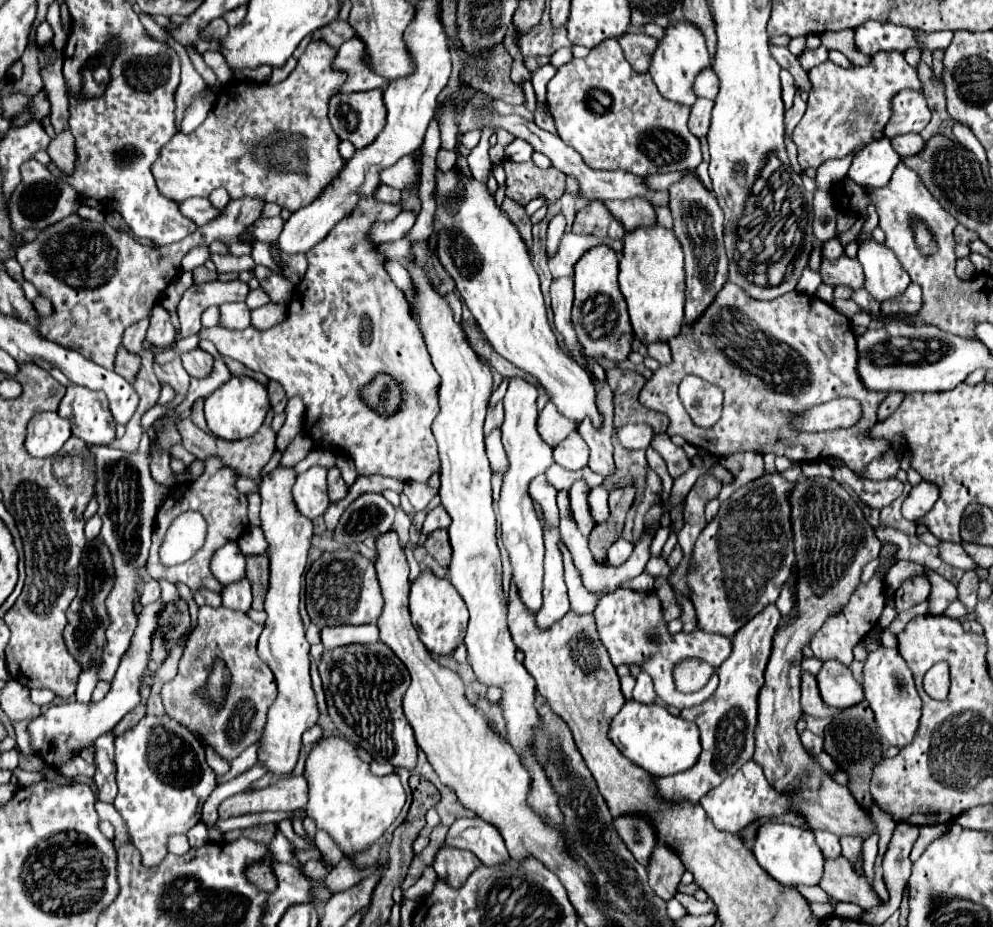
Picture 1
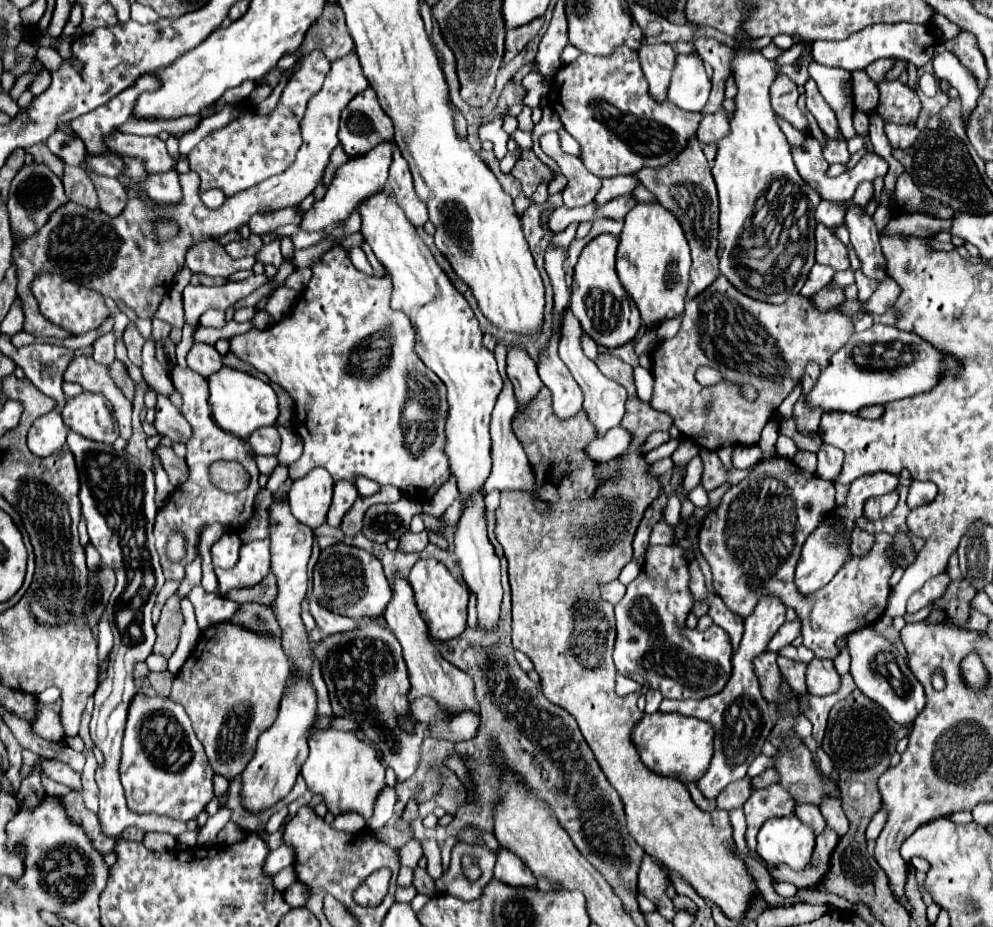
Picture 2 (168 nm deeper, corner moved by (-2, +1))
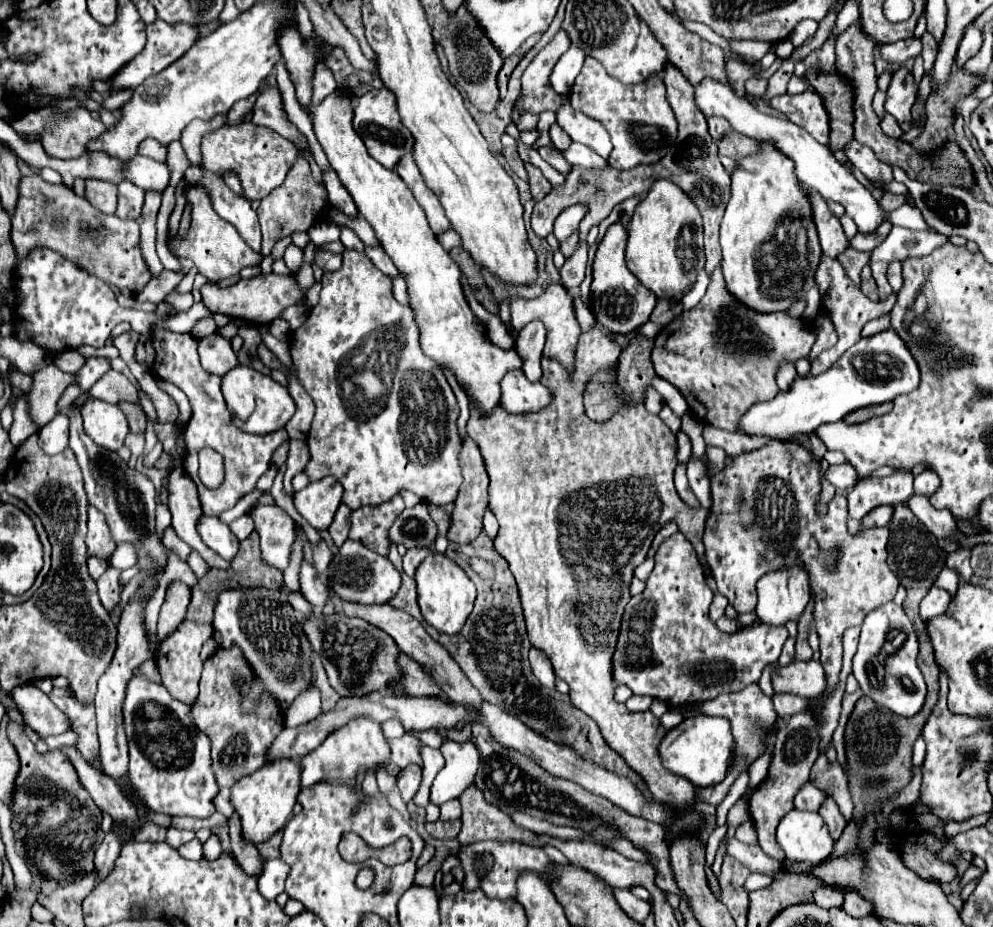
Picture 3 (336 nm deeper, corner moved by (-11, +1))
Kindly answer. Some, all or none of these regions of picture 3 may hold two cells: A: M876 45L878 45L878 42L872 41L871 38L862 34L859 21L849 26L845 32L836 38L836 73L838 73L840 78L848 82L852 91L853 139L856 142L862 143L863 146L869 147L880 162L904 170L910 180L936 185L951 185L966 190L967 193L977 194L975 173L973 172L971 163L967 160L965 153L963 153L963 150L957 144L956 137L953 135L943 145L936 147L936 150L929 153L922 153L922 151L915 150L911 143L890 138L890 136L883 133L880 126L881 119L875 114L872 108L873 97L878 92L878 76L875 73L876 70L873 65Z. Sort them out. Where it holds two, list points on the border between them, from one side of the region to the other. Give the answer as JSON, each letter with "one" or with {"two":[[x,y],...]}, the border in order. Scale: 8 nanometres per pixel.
{"A":"one"}

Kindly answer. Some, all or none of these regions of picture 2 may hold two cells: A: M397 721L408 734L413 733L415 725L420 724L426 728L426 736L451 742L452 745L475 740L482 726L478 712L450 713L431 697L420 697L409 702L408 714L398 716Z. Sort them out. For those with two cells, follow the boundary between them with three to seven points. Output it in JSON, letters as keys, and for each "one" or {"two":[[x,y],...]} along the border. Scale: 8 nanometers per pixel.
{"A":"one"}

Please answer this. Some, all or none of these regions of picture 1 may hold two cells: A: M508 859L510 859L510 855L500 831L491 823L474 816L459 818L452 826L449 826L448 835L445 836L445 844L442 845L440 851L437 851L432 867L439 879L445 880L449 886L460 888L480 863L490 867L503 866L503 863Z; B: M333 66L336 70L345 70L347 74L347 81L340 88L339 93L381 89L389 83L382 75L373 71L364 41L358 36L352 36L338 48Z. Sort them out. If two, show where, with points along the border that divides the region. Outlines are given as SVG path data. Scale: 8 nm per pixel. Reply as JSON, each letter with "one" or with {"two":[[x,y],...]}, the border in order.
{"A":{"two":[[444,845],[469,850],[480,862]]},"B":"one"}

